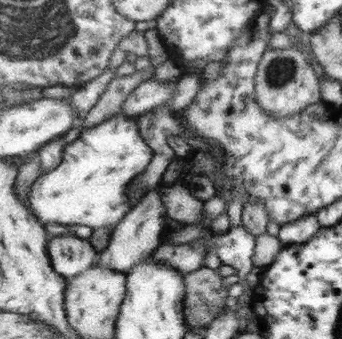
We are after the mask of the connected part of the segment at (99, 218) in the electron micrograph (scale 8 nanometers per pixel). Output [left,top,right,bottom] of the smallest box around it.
[29,114,154,228]

